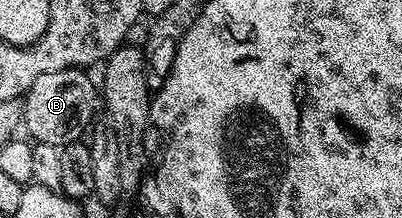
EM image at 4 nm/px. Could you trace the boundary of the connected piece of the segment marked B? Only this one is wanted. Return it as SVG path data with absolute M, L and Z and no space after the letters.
M78 67L57 69L54 73L45 73L37 77L37 81L29 85L22 100L22 126L34 142L62 149L67 144L78 143L84 138L85 132L96 118L95 103L97 107L97 83L96 80L94 83L87 74L86 70Z

